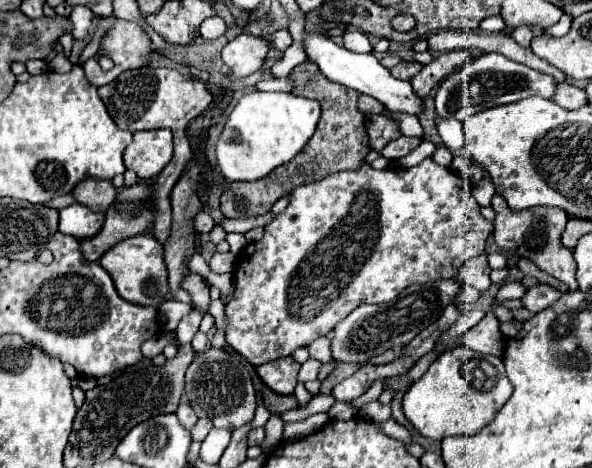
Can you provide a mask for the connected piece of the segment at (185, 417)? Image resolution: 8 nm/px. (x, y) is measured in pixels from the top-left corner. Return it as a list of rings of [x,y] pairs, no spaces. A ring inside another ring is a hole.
[[[187,403],[179,405],[177,417],[179,417],[179,423],[183,423],[183,427],[187,427],[187,431],[191,431],[191,427],[197,423],[197,415],[193,413],[191,405],[187,405]]]

